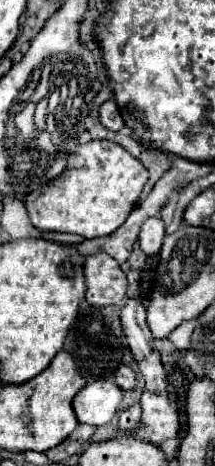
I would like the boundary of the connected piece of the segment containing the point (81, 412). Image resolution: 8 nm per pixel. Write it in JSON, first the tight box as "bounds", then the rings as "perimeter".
{"bounds":[74,381,124,425],"perimeter":[[[112,381],[88,383],[74,397],[74,411],[80,423],[106,425],[118,411],[124,399],[124,391]]]}

